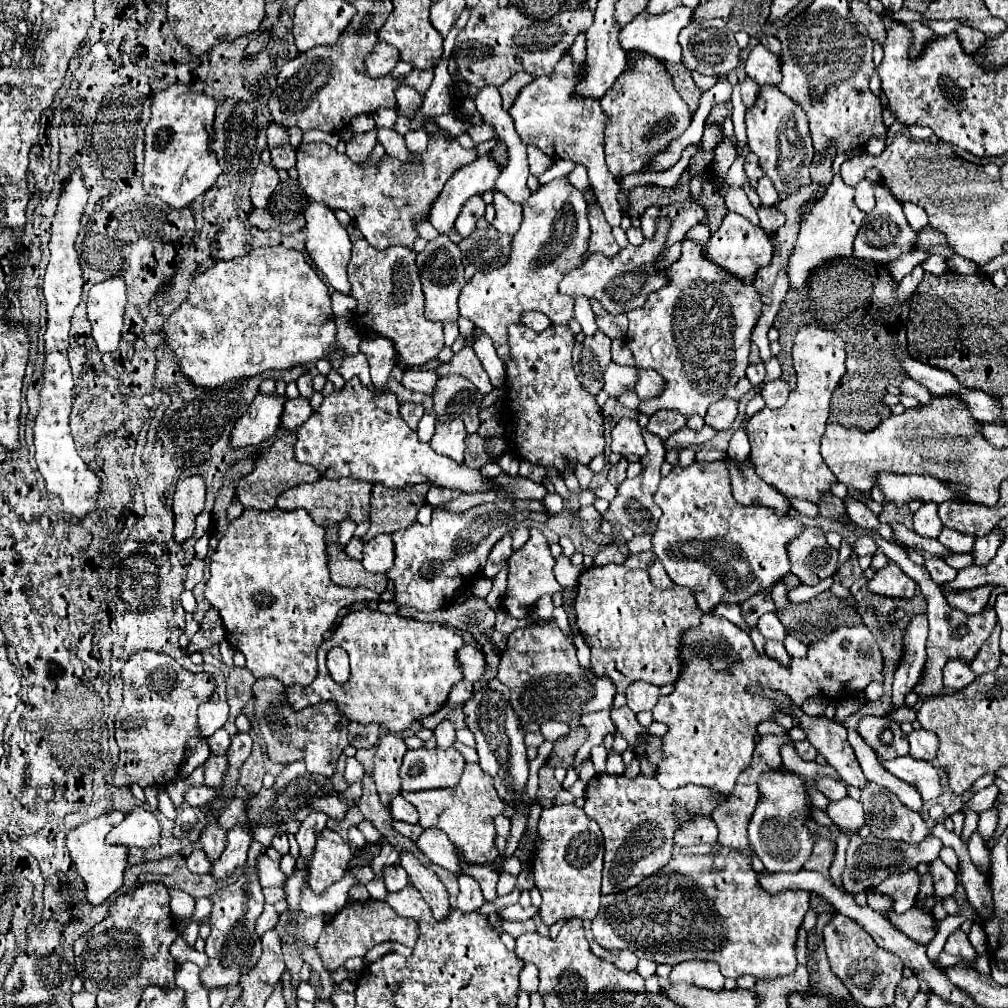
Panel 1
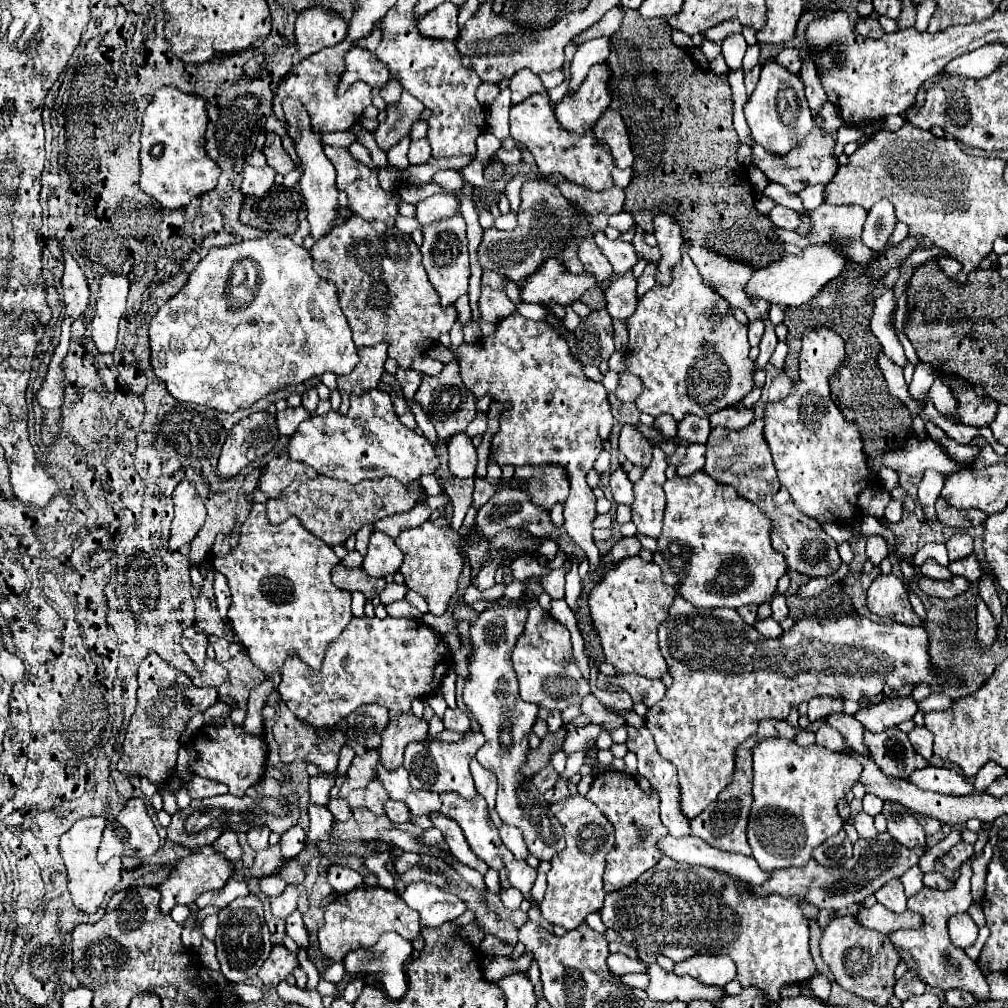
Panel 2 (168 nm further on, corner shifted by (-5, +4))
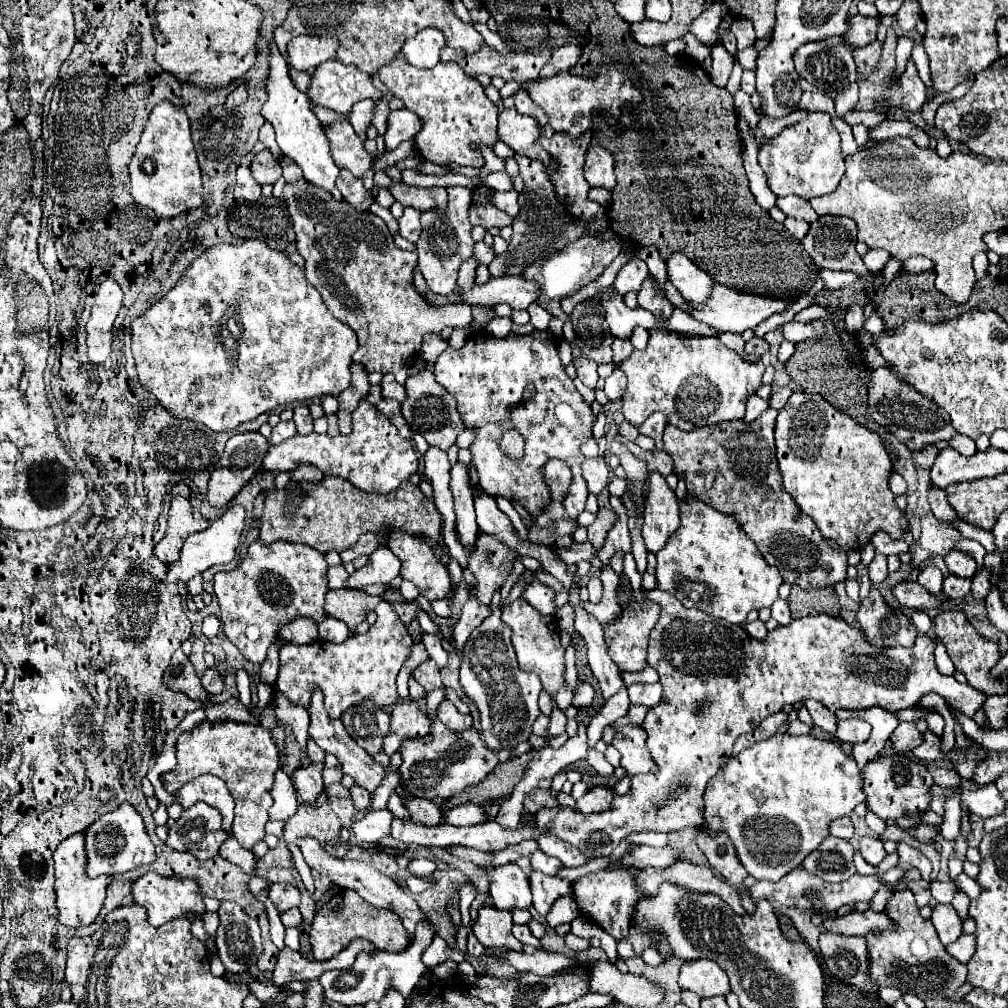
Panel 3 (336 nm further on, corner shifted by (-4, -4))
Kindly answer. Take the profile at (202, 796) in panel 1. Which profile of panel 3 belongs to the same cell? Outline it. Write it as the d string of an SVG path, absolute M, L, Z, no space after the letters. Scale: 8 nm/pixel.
M201 775L183 785L183 789L175 795L175 799L183 805L183 809L191 807L197 801L203 801L211 807L217 807L223 817L222 830L232 836L235 802L229 795L229 789L215 775Z

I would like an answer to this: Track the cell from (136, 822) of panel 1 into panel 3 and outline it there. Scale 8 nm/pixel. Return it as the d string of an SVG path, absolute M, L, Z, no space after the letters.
M121 803L115 811L103 813L95 823L91 823L85 831L85 855L87 855L87 877L99 875L117 875L141 865L151 865L155 861L155 847L145 831L141 815L133 805Z

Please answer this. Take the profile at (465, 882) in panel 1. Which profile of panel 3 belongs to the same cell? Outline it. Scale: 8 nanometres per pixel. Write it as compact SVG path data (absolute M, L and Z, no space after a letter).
M421 923L421 927L417 927L417 931L415 931L415 941L407 951L401 951L401 953L381 951L375 955L361 953L351 969L347 969L347 971L325 971L319 977L319 981L323 985L325 999L335 1001L343 1007L351 1007L351 1005L363 1005L367 1001L381 999L387 989L397 989L397 991L401 991L401 995L409 997L411 991L423 979L423 975L429 971L427 965L423 965L421 955L431 945L433 937L435 937L435 927L431 923Z

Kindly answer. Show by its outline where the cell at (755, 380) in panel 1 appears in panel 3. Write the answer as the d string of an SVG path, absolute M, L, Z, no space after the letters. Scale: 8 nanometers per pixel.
M673 253L665 263L667 279L683 295L683 299L699 303L705 295L709 295L713 279L705 271L699 271L699 267L683 253Z

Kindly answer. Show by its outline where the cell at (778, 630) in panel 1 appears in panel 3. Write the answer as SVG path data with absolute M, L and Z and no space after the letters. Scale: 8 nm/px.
M777 599L777 601L771 605L771 613L773 613L773 619L777 619L779 625L789 625L789 623L791 623L789 603L787 603L785 599Z

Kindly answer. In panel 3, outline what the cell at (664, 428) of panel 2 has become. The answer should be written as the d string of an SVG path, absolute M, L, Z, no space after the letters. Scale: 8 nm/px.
M653 413L641 427L639 427L639 433L641 435L647 435L655 441L661 441L661 431L665 429L667 425L667 417L663 413Z

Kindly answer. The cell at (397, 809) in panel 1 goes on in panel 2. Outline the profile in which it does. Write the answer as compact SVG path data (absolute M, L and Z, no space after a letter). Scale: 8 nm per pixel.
M388 799L384 803L384 809L386 809L386 815L388 815L388 819L392 823L406 823L406 821L410 821L410 809L406 807L406 803Z

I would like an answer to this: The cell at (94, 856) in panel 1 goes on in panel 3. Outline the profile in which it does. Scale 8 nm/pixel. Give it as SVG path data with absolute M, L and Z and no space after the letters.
M75 833L59 843L59 847L53 851L55 861L55 895L57 895L57 921L67 927L83 927L91 925L105 901L105 891L109 881L91 881L85 875L85 845L83 845L83 833Z

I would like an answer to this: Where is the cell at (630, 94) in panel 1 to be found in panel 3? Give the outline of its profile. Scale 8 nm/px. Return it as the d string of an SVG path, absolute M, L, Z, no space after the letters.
M589 147L585 155L585 179L589 187L603 187L613 191L615 173L613 173L613 155L603 147Z

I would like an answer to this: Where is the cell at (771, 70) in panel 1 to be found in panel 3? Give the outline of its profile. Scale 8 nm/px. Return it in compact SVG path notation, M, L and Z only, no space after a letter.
M823 41L805 43L797 49L795 67L797 67L799 77L807 79L811 85L823 85L825 93L835 101L837 117L843 117L843 115L855 111L855 105L859 101L859 87L857 87L859 75L857 75L857 65L853 61L853 49L849 45L827 47Z

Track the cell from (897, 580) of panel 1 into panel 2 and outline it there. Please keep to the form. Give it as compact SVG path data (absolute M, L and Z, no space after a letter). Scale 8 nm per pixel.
M878 575L866 593L872 613L890 617L904 625L920 625L920 617L914 613L908 601L906 587L896 575Z

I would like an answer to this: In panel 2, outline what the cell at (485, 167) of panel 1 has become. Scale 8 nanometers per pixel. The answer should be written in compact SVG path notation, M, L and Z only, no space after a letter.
M438 193L420 203L416 203L416 219L422 225L460 213L460 201L452 193Z

